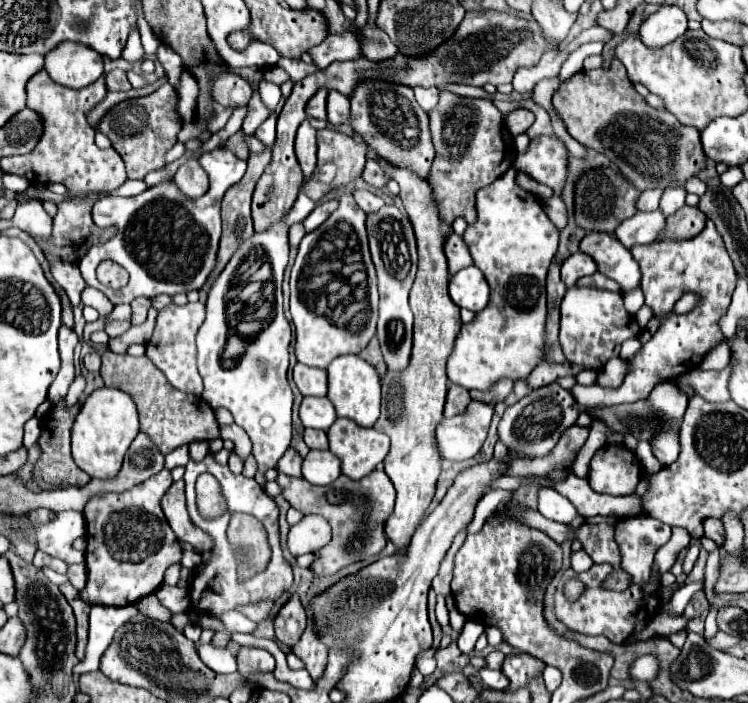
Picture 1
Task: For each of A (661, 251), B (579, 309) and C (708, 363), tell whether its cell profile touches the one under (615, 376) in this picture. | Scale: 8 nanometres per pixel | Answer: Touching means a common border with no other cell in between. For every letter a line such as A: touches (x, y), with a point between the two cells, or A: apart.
A: touches (622, 381)
B: touches (607, 362)
C: apart

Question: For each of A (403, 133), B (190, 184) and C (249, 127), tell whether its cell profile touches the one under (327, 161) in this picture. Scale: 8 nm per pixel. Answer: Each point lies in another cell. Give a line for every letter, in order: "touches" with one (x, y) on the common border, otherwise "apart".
A: touches (362, 140)
B: apart
C: apart

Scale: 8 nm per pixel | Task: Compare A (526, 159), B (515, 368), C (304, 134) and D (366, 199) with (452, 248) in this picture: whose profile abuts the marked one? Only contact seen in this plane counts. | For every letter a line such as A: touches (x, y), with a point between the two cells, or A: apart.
A: apart
B: touches (467, 249)
C: apart
D: apart

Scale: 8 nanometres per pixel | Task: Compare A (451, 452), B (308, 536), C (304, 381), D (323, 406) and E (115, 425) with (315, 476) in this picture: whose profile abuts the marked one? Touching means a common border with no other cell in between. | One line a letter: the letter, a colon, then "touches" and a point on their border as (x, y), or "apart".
A: apart
B: apart
C: apart
D: apart
E: apart

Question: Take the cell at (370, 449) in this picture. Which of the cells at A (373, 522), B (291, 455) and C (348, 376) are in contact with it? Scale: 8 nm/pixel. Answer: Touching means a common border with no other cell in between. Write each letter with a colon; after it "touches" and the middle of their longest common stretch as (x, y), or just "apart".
A: touches (358, 479)
B: apart
C: touches (355, 422)

